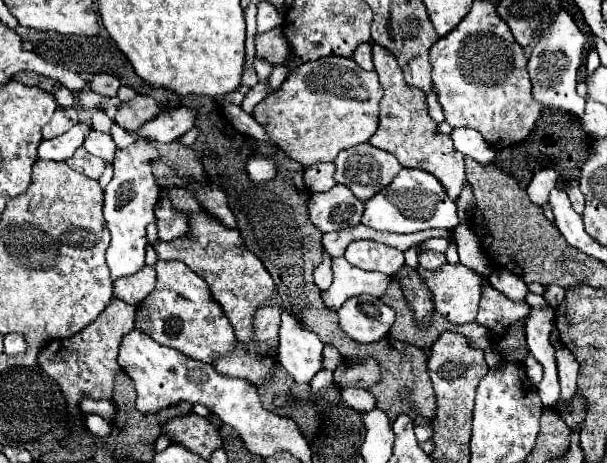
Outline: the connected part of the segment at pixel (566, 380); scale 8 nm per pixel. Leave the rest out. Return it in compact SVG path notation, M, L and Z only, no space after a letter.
M557 343L557 353L555 353L555 359L557 359L557 369L559 369L559 383L561 383L561 399L559 399L559 407L563 405L563 401L571 399L573 393L577 391L577 371L579 371L579 365L577 361L573 359L573 353Z

